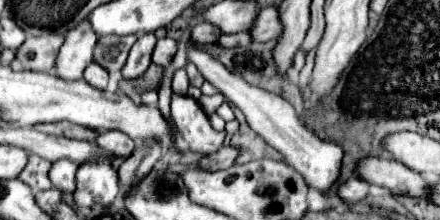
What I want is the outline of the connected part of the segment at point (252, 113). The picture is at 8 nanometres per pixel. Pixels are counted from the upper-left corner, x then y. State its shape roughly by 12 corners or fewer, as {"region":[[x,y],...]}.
{"region":[[190,46],[190,62],[244,112],[308,186],[338,180],[342,148],[304,128],[284,98]]}

